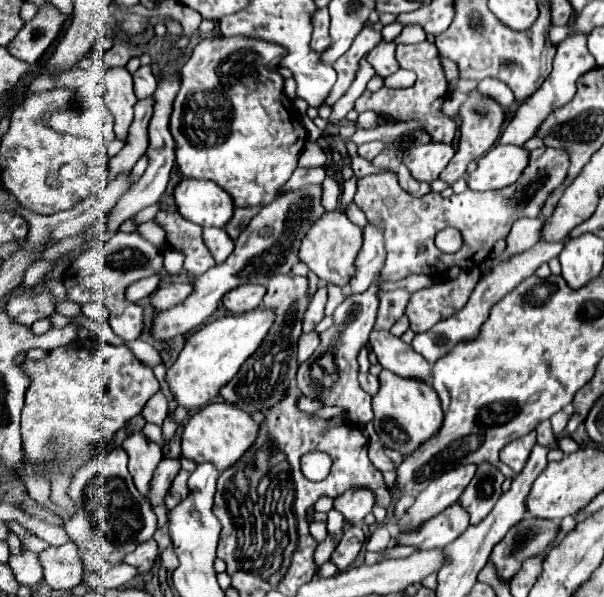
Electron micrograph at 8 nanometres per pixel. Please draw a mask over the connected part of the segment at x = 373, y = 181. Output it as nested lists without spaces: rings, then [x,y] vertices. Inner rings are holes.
[[[540,147],[534,149],[530,153],[530,161],[528,167],[524,169],[524,173],[520,175],[520,181],[504,187],[504,189],[496,189],[496,191],[488,191],[488,193],[476,193],[472,189],[460,193],[460,195],[452,195],[448,199],[444,199],[440,193],[428,193],[420,199],[412,197],[408,191],[404,191],[398,183],[398,177],[392,173],[378,173],[378,175],[368,175],[368,177],[360,177],[358,179],[358,191],[354,197],[354,203],[366,213],[368,221],[384,221],[384,249],[386,249],[386,261],[384,261],[384,269],[382,269],[382,281],[400,281],[406,275],[412,273],[422,273],[428,277],[436,277],[446,273],[452,267],[460,267],[460,269],[472,269],[476,267],[474,255],[478,253],[478,265],[490,255],[492,245],[498,239],[506,239],[512,223],[520,217],[538,217],[540,209],[544,207],[544,201],[564,183],[564,177],[568,175],[568,153],[564,153],[564,149],[552,149],[552,147]],[[446,227],[454,227],[460,229],[462,233],[462,247],[452,253],[446,255],[442,253],[436,245],[434,245],[434,237],[438,231],[446,229]]]

